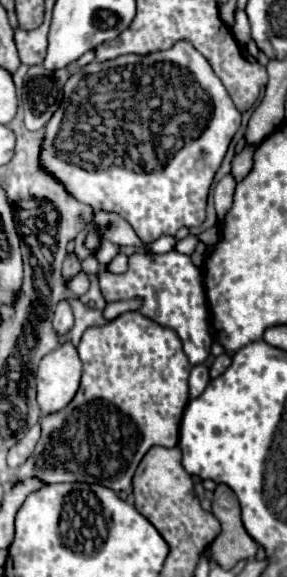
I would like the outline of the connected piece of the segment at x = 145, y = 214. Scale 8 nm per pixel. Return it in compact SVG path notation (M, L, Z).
M183 40L165 52L153 52L149 56L121 56L121 58L109 60L109 62L91 62L91 64L83 66L77 74L73 74L65 84L65 96L63 96L61 106L57 108L57 112L45 126L39 162L41 162L41 168L53 180L57 180L69 196L73 196L75 200L79 200L83 204L89 204L93 210L111 210L111 212L119 214L121 218L125 218L131 224L131 228L141 238L141 242L151 242L163 234L175 234L181 226L193 228L193 226L203 224L207 194L209 194L213 176L219 170L221 160L231 144L233 134L239 130L239 126L241 126L241 114L235 108L229 92L225 90L221 80L215 76L209 62L189 42Z

